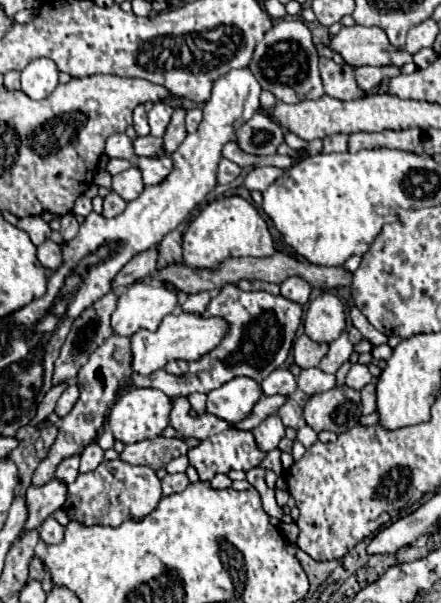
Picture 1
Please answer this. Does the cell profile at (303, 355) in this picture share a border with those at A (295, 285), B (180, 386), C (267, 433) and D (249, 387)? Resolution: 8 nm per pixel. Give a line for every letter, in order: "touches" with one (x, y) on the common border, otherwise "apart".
A: apart
B: touches (293, 341)
C: apart
D: apart

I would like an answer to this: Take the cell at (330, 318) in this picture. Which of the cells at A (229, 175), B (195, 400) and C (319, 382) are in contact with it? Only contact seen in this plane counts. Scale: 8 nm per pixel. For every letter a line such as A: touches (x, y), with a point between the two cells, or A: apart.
A: apart
B: apart
C: apart

